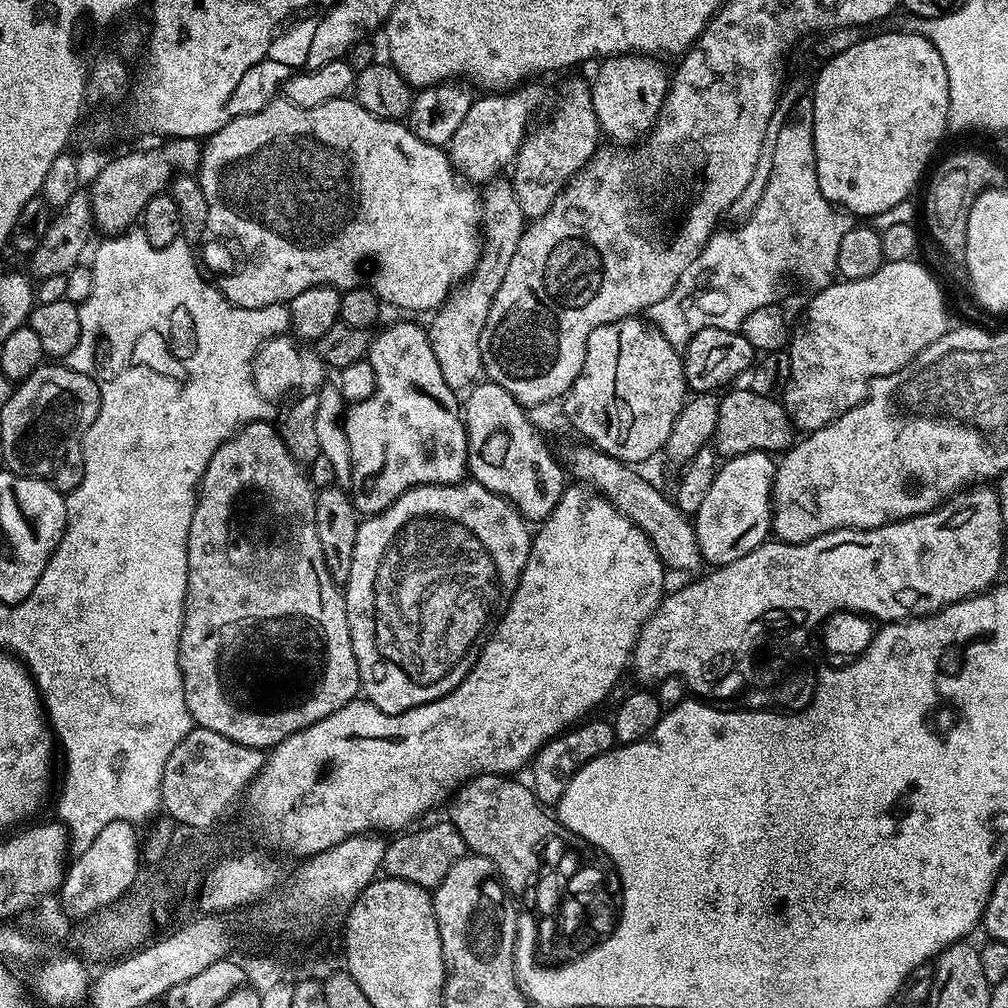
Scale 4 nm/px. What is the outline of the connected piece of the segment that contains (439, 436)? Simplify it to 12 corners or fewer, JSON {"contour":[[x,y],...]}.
{"contour":[[423,327],[371,337],[344,414],[357,513],[458,484],[468,431]]}

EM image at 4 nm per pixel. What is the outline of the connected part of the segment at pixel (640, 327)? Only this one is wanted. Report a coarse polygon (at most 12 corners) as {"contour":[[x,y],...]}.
{"contour":[[647,319],[590,334],[564,416],[640,466],[689,392]]}

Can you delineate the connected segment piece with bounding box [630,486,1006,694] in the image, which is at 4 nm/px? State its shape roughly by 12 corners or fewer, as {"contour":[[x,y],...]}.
{"contour":[[1000,493],[775,538],[669,591],[640,680],[708,692],[780,604],[931,616],[1001,579]]}

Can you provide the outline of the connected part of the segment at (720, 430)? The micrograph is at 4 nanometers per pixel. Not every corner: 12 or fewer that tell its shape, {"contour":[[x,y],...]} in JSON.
{"contour":[[720,396],[721,457],[783,454],[798,429],[779,399]]}

